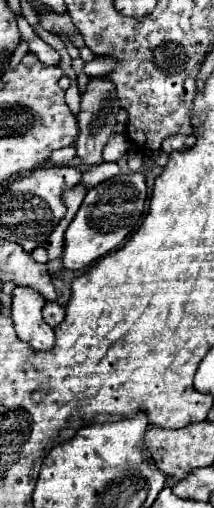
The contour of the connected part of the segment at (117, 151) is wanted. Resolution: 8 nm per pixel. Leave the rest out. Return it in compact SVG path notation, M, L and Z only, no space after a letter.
M118 135L104 147L104 161L118 161L126 153L128 153L128 139L124 135Z

